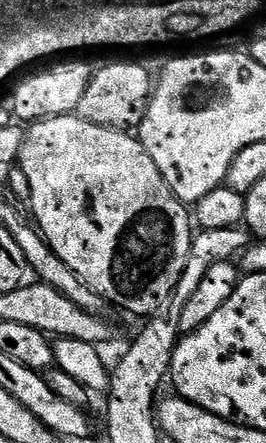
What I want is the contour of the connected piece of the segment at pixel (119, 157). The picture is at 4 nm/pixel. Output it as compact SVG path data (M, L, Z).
M79 114L55 116L49 120L37 120L27 129L18 166L22 170L22 174L26 174L26 178L30 181L30 190L32 191L30 207L32 207L33 214L36 215L35 227L43 236L44 241L52 247L54 254L58 254L58 258L62 258L62 262L66 262L66 266L70 266L70 270L74 270L74 274L78 274L78 278L82 278L82 282L86 282L86 286L90 286L90 290L94 290L102 298L106 298L108 303L117 309L125 308L126 311L133 312L136 316L144 316L143 318L151 318L157 313L162 313L178 289L179 283L182 282L183 271L186 270L190 260L194 220L190 215L189 205L182 203L174 194L174 190L170 190L166 178L162 178L162 170L158 170L158 166L154 166L154 158L150 158L150 154L146 154L146 146L142 146L142 142L128 130L98 126Z

